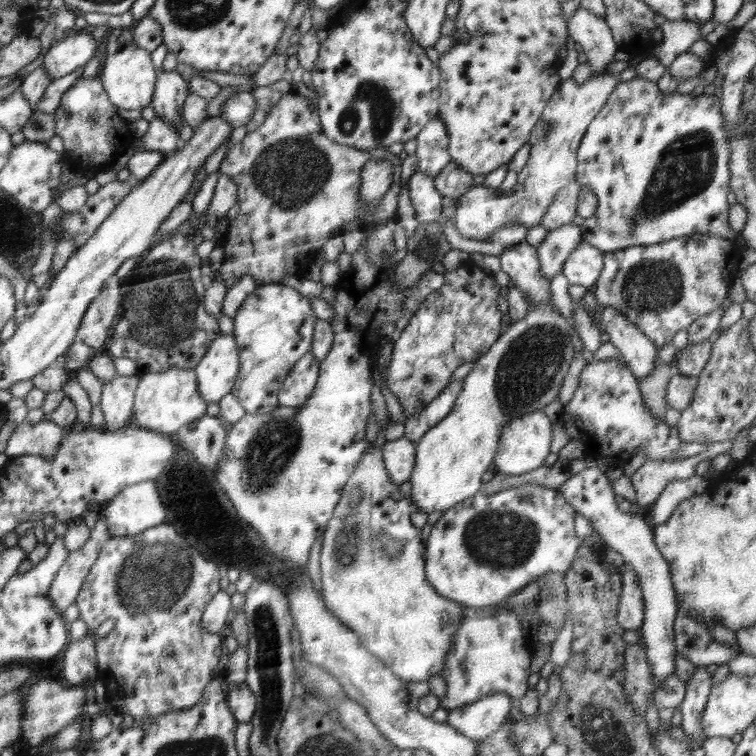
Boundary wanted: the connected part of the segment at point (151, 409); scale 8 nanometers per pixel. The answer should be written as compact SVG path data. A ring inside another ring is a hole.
M172 368L160 374L148 373L139 377L133 402L132 424L175 437L179 428L206 415L206 402L198 392L195 370Z

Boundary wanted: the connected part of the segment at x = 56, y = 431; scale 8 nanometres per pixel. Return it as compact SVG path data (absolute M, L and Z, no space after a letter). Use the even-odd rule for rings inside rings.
M42 419L33 426L28 426L30 438L16 438L16 431L14 431L7 442L5 454L9 458L22 455L53 457L65 431L65 428L58 426L52 420Z

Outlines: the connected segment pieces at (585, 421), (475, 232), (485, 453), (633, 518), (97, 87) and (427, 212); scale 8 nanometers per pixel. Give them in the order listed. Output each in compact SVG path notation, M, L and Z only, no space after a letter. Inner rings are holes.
M594 361L586 365L580 374L580 384L562 410L560 418L571 440L582 440L593 454L602 458L608 465L625 467L636 451L643 452L648 461L674 461L682 459L683 456L684 442L681 442L677 427L666 425L664 417L653 416L645 409L638 380L622 361Z
M608 73L592 76L582 84L576 84L572 78L562 80L532 129L531 138L527 142L530 144L528 160L517 173L514 190L510 194L503 194L499 187L491 188L483 184L456 197L456 211L452 221L458 233L477 241L488 239L490 234L506 224L524 224L526 228L540 224L556 193L575 181L577 150L581 138L594 117L604 108L616 85L616 79Z
M521 243L504 250L499 258L509 282L522 292L528 314L510 325L488 352L474 361L452 412L416 443L408 499L428 515L444 512L480 492L482 476L494 462L503 426L519 416L542 410L554 400L575 353L569 323L551 302L550 281L540 273L537 248Z
M598 466L586 467L576 476L569 478L558 489L572 509L591 522L593 529L601 536L606 546L619 552L626 565L637 574L645 606L640 630L657 690L668 676L675 674L677 648L675 647L674 626L679 610L671 570L668 561L657 549L653 529L646 524L641 514L637 512L622 514L618 510L611 481L606 476L606 472Z
M92 75L90 78L80 78L75 86L67 91L59 104L58 110L54 111L55 116L55 134L63 140L64 152L63 158L72 166L77 173L89 172L92 177L100 170L107 169L111 165L118 154L130 147L136 137L130 131L129 122L117 115L118 107L112 104L107 91L97 75Z
M414 171L407 182L409 196L414 207L416 218L420 223L441 220L442 197L432 177L422 171Z

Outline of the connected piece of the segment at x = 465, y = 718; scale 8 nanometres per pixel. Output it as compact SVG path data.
M494 691L476 702L448 712L446 723L478 743L490 739L490 735L509 720L512 705L517 705L516 699L505 692Z

